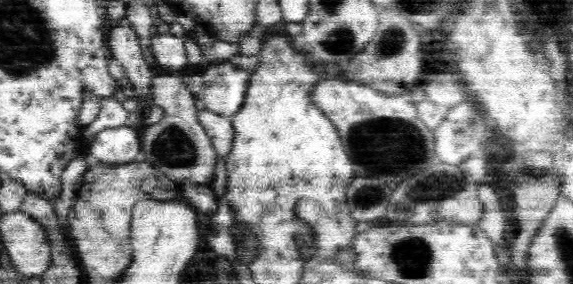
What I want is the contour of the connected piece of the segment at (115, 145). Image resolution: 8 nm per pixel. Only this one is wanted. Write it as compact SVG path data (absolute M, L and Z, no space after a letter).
M128 126L110 127L100 131L86 144L99 163L111 166L132 162L141 151L141 132Z

